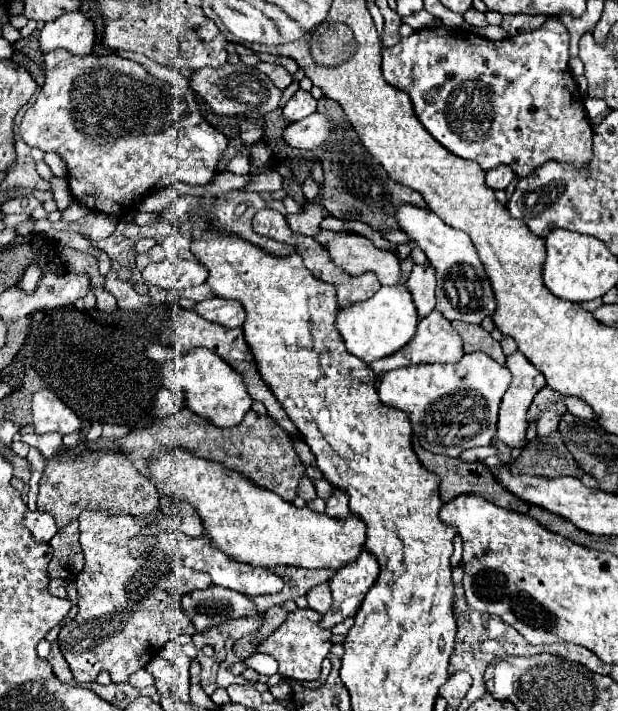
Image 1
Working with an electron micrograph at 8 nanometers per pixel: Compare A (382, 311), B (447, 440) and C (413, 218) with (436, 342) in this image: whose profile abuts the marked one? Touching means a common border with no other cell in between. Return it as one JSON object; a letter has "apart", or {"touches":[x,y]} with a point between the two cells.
{"A":{"touches":[401,348]},"B":{"touches":[422,364]},"C":{"touches":[442,315]}}

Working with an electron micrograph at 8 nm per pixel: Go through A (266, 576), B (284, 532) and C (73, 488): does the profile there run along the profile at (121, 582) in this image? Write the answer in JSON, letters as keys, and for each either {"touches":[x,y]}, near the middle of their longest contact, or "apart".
{"A":{"touches":[200,571]},"B":{"touches":[194,509]},"C":{"touches":[117,514]}}

